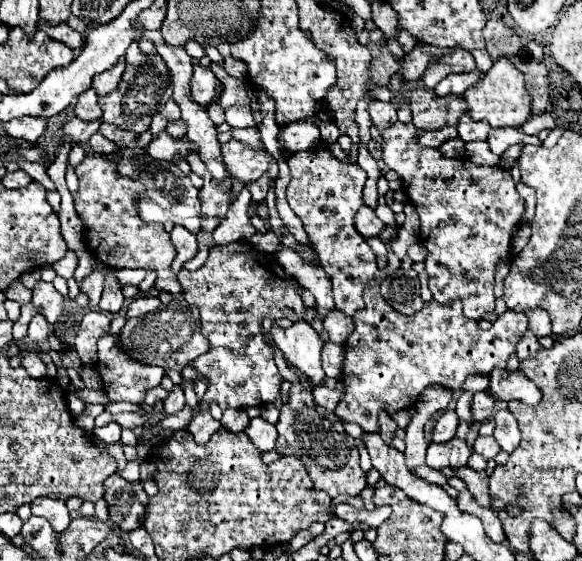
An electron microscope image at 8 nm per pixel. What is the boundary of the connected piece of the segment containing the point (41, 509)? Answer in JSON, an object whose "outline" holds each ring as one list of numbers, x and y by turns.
{"outline":[[38,498,32,502,32,514,44,516,58,532,66,530,70,524,70,514,64,502,56,502,52,498]]}

